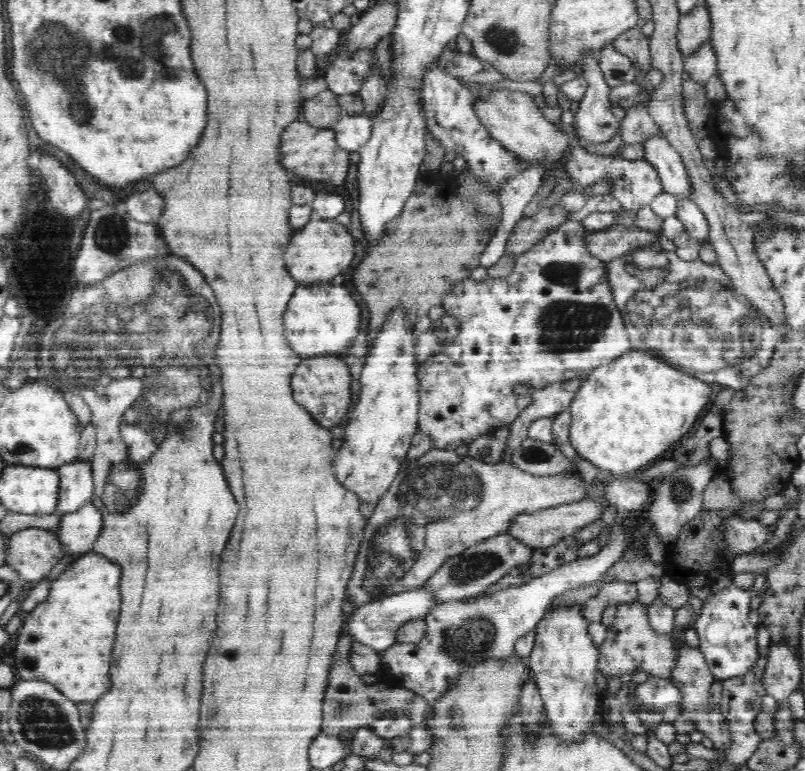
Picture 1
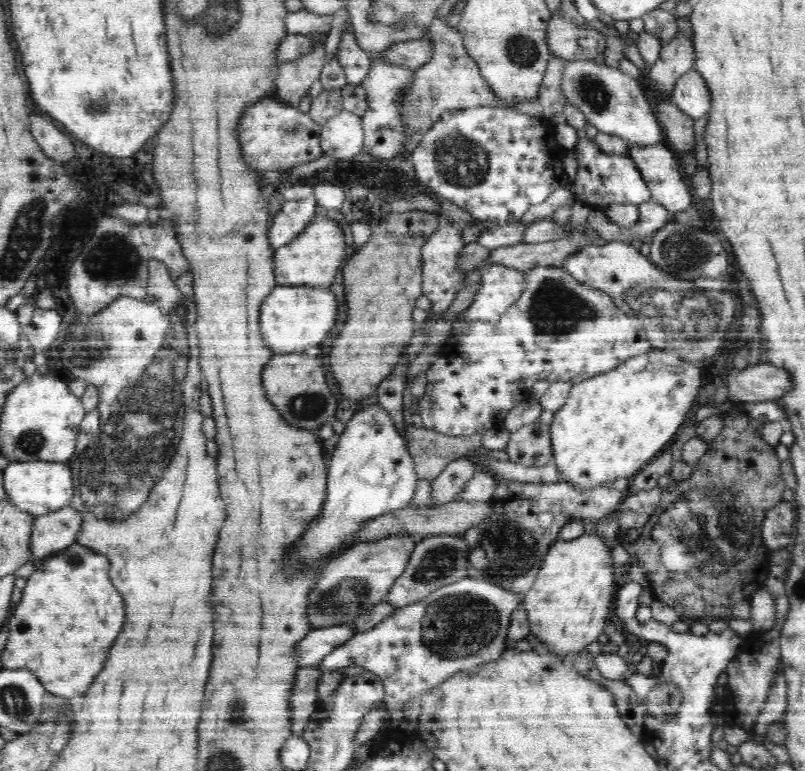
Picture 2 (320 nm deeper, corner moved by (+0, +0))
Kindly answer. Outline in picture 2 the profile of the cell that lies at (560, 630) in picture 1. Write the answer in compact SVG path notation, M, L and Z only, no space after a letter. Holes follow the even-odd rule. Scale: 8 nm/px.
M582 534L576 540L558 539L547 550L544 562L540 566L537 577L530 590L525 592L522 602L528 613L529 630L532 637L548 645L549 656L560 662L569 663L568 658L580 655L584 647L589 648L591 642L596 642L598 636L604 632L604 626L610 620L611 605L618 585L614 582L614 565L612 563L611 548L604 538L598 534Z

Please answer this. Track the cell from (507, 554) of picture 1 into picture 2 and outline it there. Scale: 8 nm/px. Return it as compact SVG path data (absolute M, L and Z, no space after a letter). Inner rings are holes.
M434 535L421 538L416 544L404 572L398 576L390 590L385 594L384 601L394 607L405 607L413 602L426 598L431 592L442 586L458 582L469 576L467 573L470 548L464 539L454 535Z

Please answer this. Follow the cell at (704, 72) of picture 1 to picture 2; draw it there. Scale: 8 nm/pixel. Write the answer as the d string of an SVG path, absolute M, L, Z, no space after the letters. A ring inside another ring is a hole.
M695 69L677 80L668 100L693 119L702 118L711 108L711 92Z

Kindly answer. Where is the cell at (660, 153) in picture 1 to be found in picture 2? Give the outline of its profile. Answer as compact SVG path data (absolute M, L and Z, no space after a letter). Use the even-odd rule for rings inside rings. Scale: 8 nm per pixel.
M594 60L566 61L560 88L566 102L583 112L599 131L625 138L635 148L665 145L666 135L646 99L642 85L632 79L632 76L622 73L619 68L598 64Z

